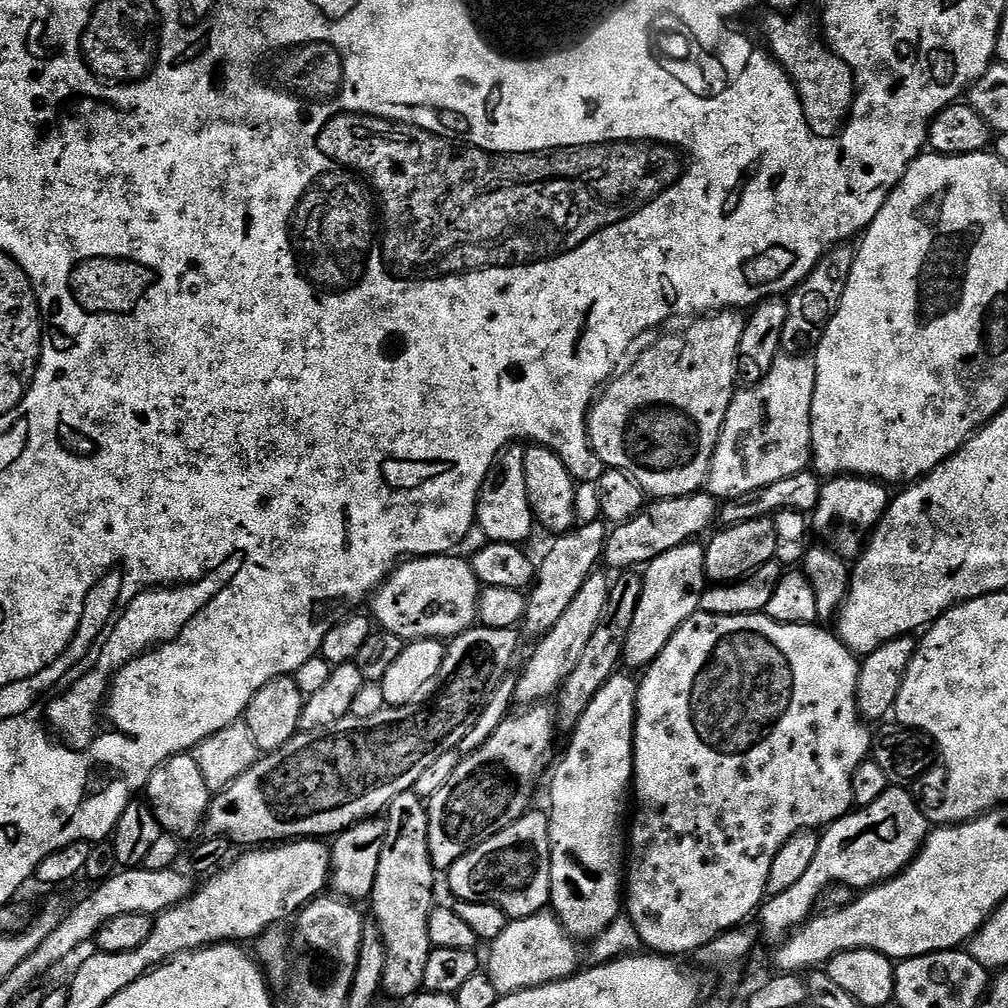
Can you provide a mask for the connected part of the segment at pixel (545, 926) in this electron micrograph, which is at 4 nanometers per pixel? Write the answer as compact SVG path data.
M551 911L536 912L533 916L509 919L506 930L491 941L486 975L494 982L494 990L502 994L521 992L543 984L553 984L575 976L580 964L580 948Z

